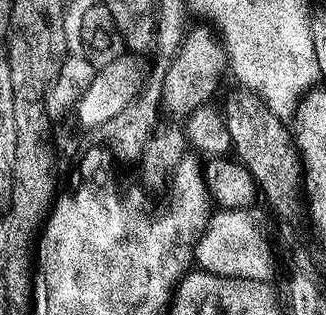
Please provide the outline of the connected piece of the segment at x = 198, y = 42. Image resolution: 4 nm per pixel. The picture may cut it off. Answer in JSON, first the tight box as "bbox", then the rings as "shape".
{"bbox":[163,24,229,119],"shape":[[[193,24],[185,33],[177,58],[166,73],[163,104],[179,113],[180,118],[186,119],[194,110],[213,100],[211,97],[229,69],[228,51],[217,30]]]}

